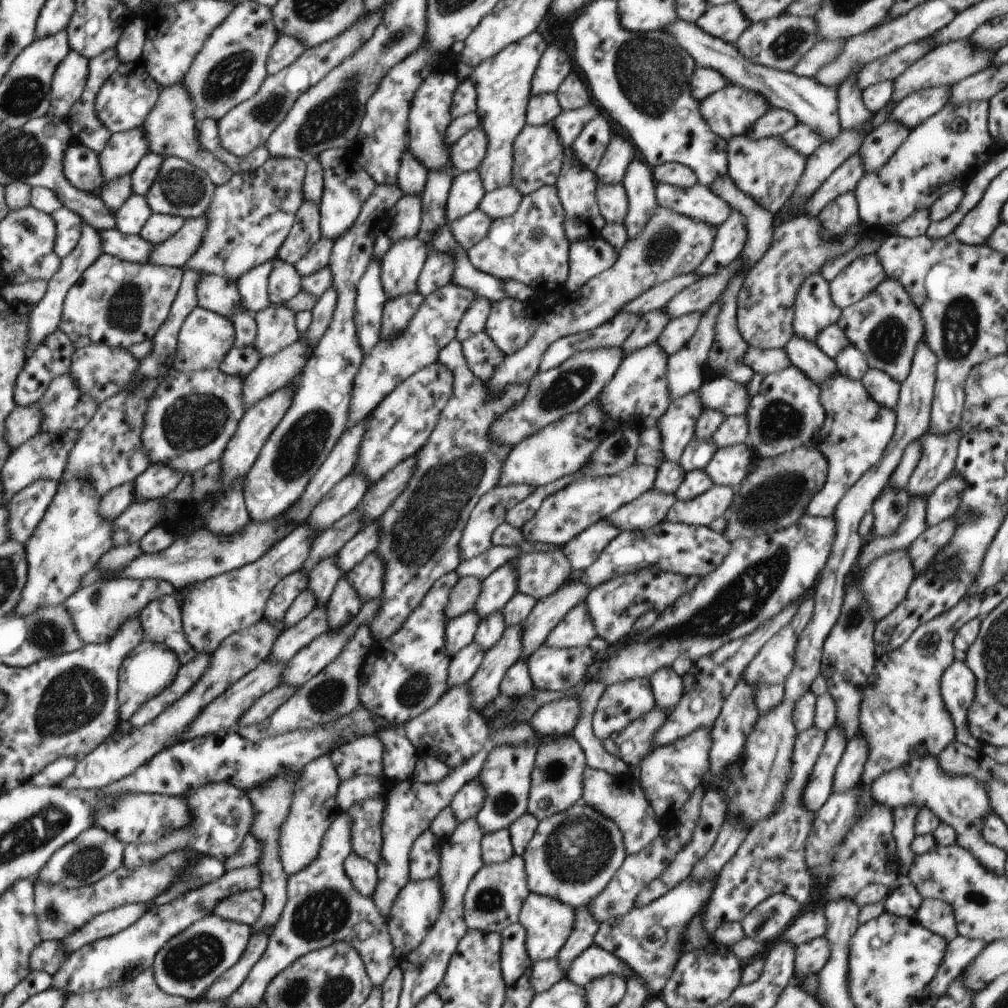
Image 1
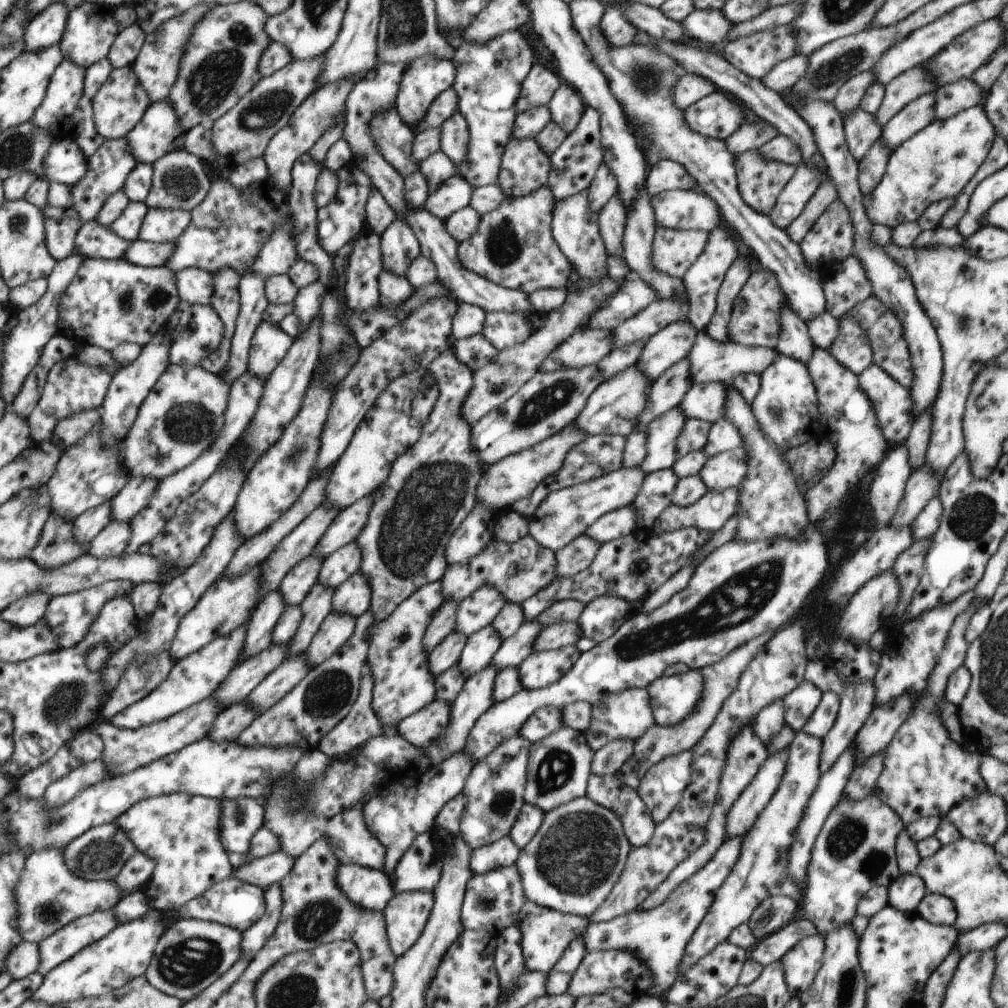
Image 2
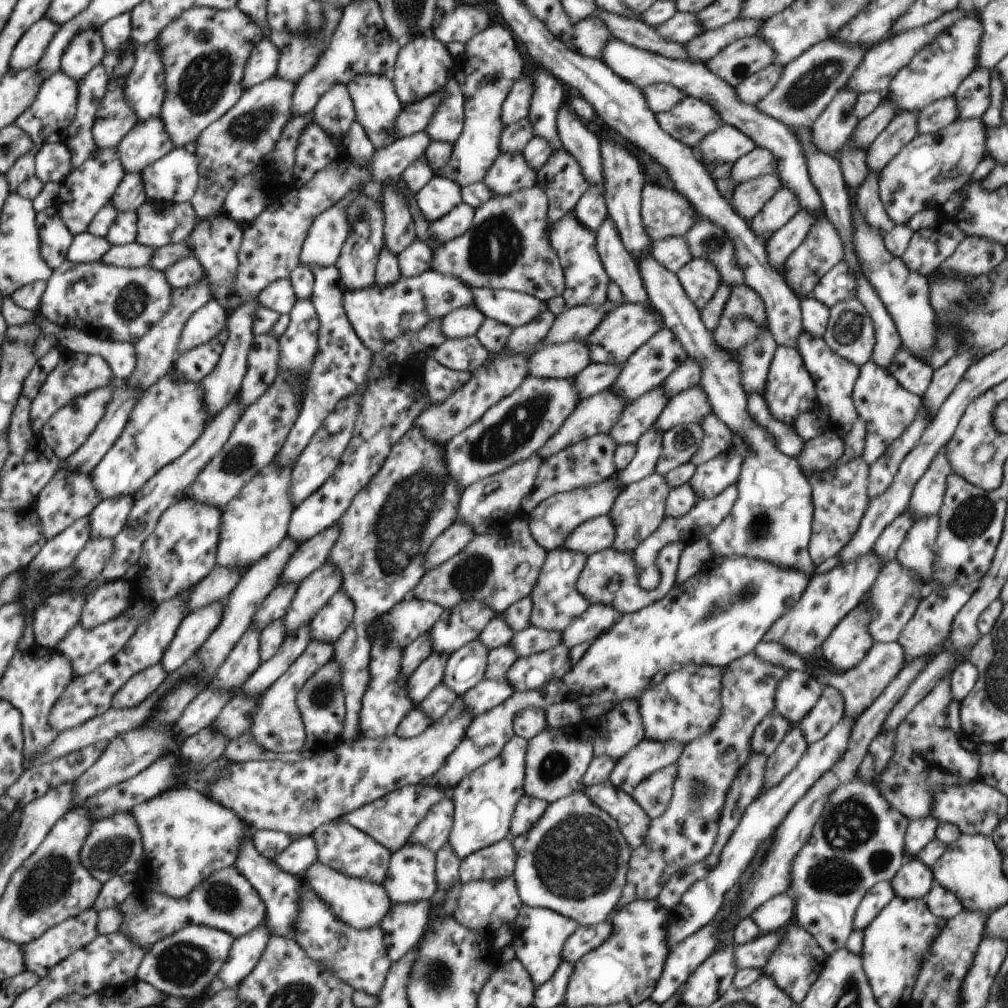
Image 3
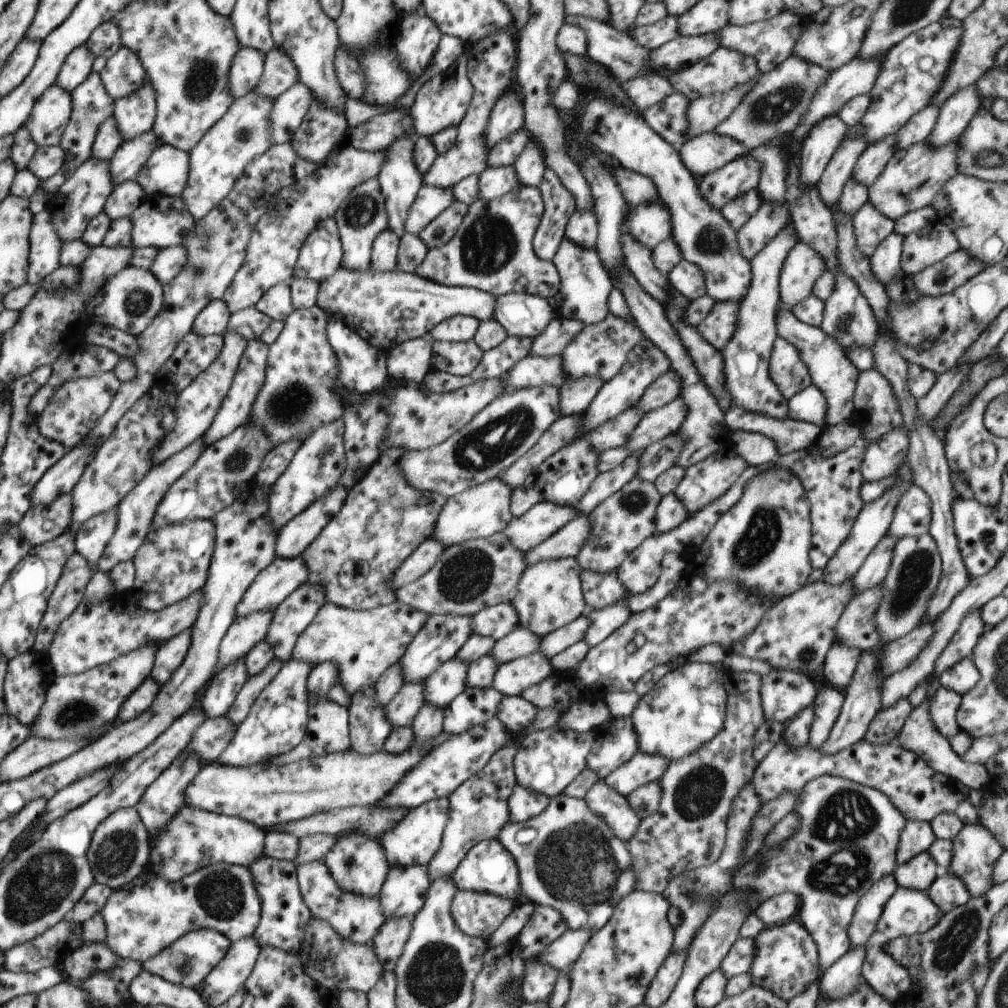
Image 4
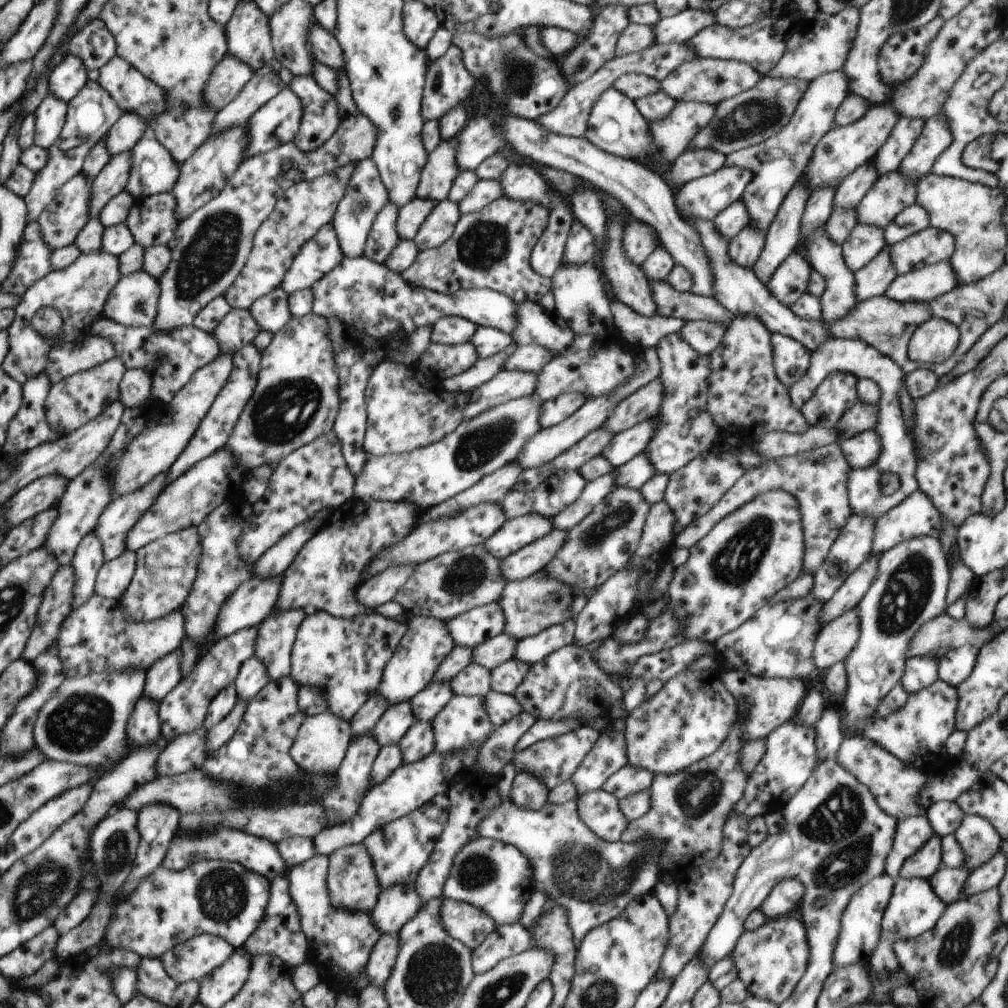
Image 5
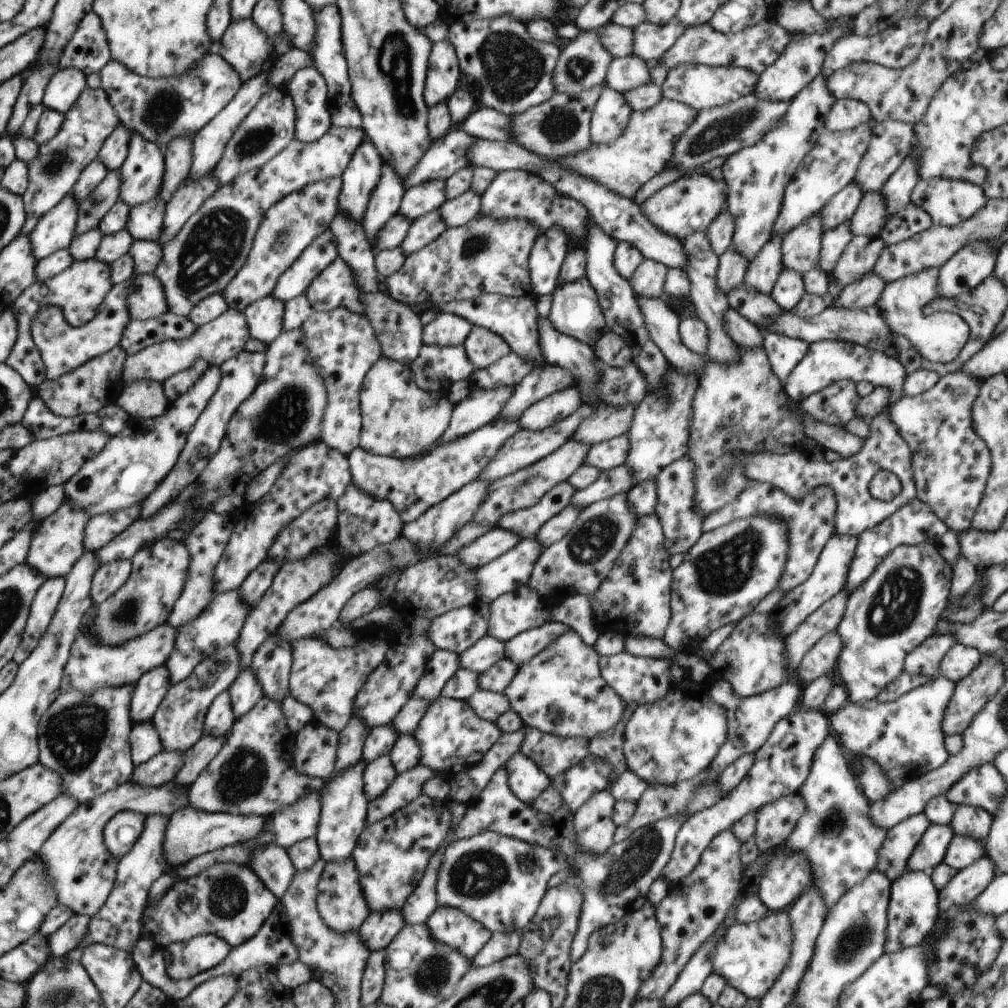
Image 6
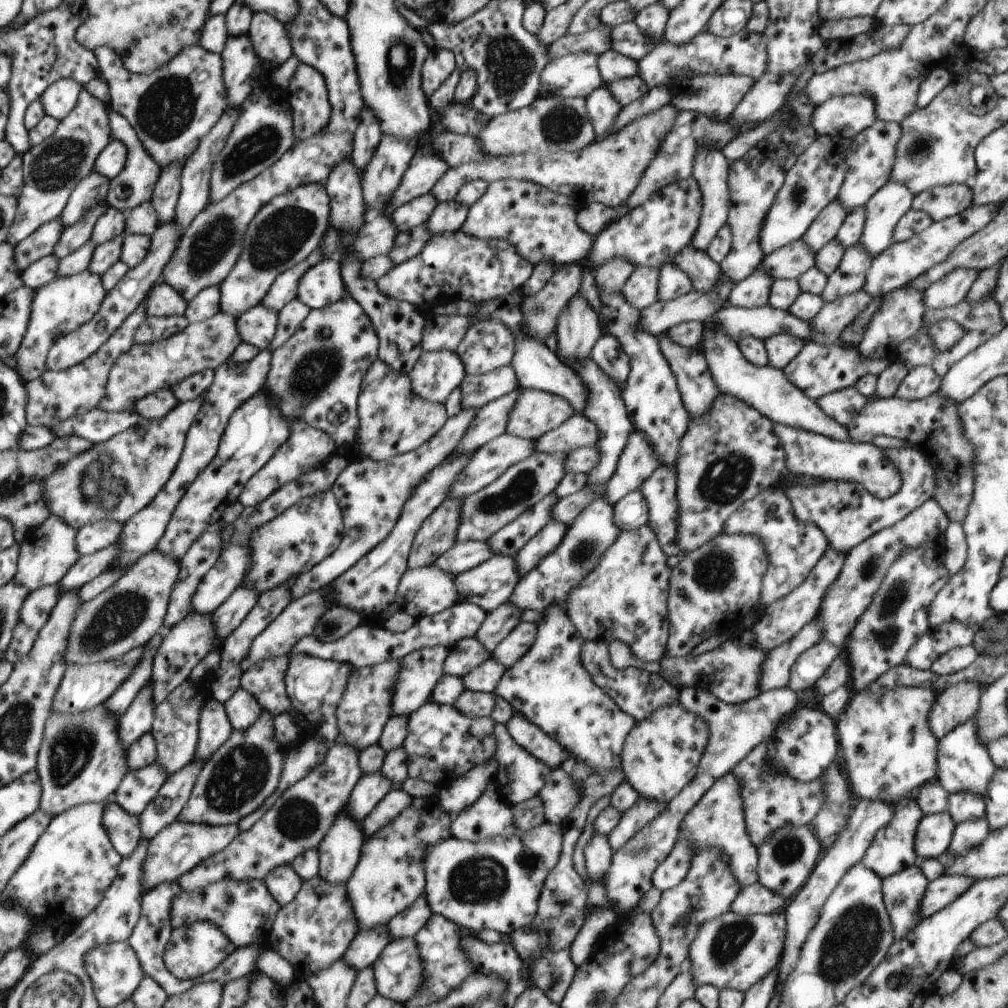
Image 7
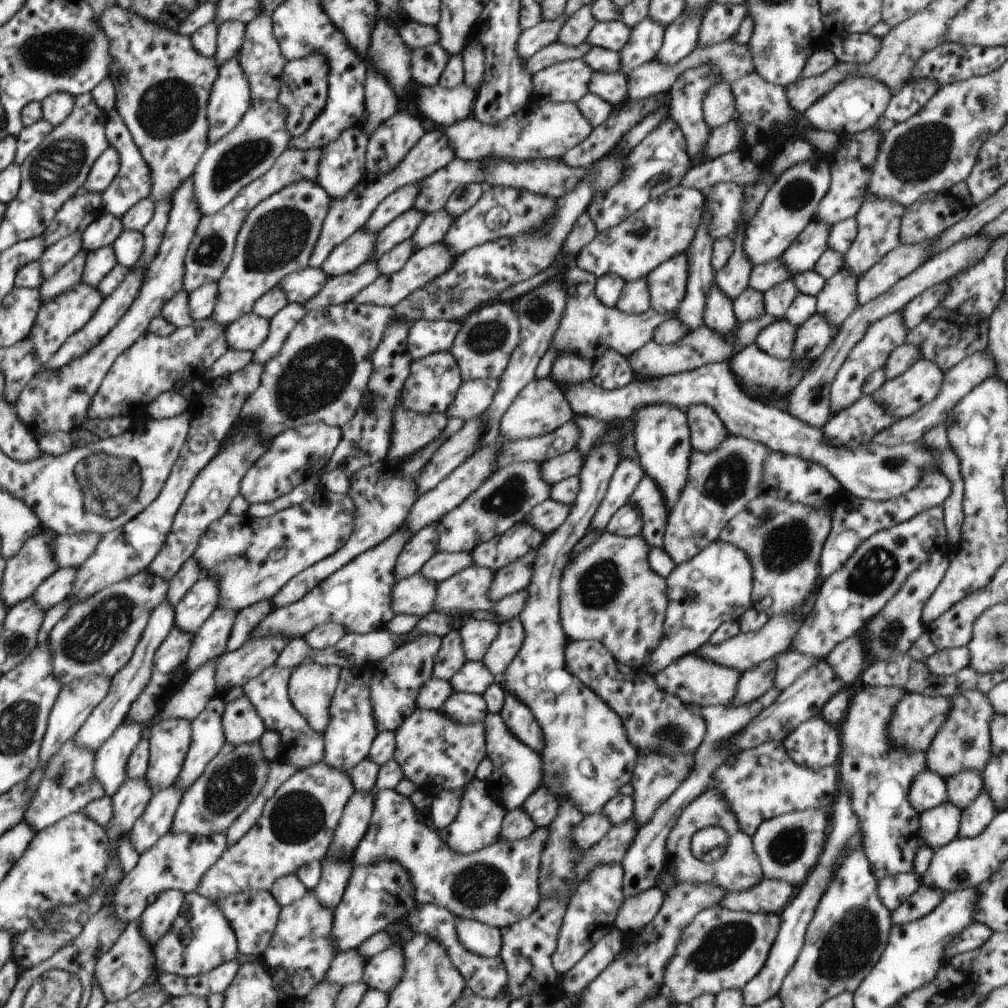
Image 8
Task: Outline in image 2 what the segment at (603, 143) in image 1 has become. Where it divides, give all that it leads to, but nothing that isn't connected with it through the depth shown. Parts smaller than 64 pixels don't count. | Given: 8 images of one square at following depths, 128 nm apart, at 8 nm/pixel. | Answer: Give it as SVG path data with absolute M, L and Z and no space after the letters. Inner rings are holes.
M586 107L577 128L549 157L550 171L545 186L552 192L554 201L564 201L590 187L594 174L603 164L599 123L599 113Z

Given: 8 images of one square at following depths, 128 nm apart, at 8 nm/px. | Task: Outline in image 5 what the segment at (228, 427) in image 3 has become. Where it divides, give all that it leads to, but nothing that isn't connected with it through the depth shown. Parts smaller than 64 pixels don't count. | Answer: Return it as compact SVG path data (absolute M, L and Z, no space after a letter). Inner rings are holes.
M166 470L151 482L144 484L139 490L130 494L124 494L112 499L107 509L100 514L98 524L94 528L94 534L100 538L103 544L105 560L114 560L120 556L126 548L126 536L134 528L134 524L144 516L146 510L156 502L156 498L168 484L168 472Z

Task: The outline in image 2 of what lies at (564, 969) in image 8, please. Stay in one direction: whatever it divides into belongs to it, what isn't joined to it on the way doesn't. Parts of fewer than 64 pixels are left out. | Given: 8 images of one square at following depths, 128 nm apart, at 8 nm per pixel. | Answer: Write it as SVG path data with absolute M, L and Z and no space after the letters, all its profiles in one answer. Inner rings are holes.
M592 775L585 796L617 815L631 847L646 845L652 839L655 821L637 790L625 786L615 775Z

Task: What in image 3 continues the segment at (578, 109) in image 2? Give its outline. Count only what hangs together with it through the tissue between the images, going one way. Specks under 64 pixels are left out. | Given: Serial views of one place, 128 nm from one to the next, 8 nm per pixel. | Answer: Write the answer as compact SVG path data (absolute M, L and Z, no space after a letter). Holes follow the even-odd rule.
M566 104L557 115L557 130L563 148L578 162L583 178L590 186L605 184L601 142L588 132L590 125L585 124Z

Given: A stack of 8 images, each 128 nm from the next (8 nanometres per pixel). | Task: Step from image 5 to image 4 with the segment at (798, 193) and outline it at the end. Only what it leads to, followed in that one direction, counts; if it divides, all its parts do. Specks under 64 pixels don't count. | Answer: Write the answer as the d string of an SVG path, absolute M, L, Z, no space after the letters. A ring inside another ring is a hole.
M840 114L820 118L804 140L800 153L800 184L814 186L820 180L833 154L846 138L850 127L844 124Z

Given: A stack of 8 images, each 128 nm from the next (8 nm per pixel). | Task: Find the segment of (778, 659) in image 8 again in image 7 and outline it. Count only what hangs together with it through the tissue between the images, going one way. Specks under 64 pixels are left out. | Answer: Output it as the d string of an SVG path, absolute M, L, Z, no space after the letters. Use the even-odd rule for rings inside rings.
M822 639L811 646L800 654L798 660L794 662L794 666L790 669L790 684L788 684L788 687L800 695L805 690L813 688L816 680L826 672L826 669L835 658L838 658L841 652L840 648L836 648L828 640Z

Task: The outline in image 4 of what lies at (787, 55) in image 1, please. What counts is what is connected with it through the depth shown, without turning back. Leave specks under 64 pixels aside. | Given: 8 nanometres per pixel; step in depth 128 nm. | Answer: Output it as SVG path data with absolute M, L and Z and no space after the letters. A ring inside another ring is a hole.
M722 46L714 54L710 54L708 58L680 70L680 74L674 74L672 80L669 81L675 92L680 92L690 101L693 101L700 98L700 96L728 92L728 90L732 90L732 88L740 86L740 84L746 84L748 80L752 82L754 76L758 76L759 73L754 56L746 56L742 52L736 52L736 50L730 50Z

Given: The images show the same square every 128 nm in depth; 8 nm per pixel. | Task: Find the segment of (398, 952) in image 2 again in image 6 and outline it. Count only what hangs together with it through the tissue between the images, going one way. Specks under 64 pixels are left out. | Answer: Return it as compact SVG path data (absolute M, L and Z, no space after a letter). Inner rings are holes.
M386 950L371 951L363 970L361 982L361 1006L368 1006L379 1001L386 976Z

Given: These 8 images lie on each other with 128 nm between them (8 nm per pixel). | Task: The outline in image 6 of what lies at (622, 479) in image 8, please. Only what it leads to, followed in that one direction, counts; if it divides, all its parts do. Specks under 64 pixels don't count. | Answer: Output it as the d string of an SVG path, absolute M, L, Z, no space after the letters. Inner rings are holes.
M672 370L670 382L672 382L670 400L656 400L654 396L646 396L638 404L634 418L632 418L632 426L627 432L630 448L628 448L625 464L632 472L634 485L655 479L666 466L670 466L672 462L683 456L688 456L688 444L690 444L690 428L688 426L692 424L690 402L696 392L698 380L692 374L688 374L684 378L682 374Z

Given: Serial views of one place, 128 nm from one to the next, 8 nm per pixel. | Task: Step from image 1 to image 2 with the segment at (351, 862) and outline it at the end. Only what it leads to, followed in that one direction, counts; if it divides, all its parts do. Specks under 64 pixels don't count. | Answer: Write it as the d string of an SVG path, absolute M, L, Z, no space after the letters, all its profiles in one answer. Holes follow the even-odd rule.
M340 865L336 872L337 888L352 905L364 911L383 913L396 894L388 874L357 865Z

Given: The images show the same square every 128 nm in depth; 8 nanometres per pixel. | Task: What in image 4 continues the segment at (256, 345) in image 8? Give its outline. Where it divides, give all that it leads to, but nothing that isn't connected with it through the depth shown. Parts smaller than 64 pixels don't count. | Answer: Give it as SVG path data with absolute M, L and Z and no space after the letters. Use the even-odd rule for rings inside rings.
M278 283L264 292L255 307L268 318L285 321L295 308L291 300L289 283Z

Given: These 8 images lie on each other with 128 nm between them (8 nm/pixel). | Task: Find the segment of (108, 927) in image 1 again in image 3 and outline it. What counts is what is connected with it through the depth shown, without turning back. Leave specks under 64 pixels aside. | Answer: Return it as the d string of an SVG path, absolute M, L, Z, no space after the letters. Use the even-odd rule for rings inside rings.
M87 909L75 918L66 920L49 929L43 937L38 938L36 941L20 945L19 948L23 957L25 971L32 972L40 978L45 978L50 974L54 966L57 966L63 959L70 956L72 952L93 942L98 936L96 931L97 914L94 910Z

